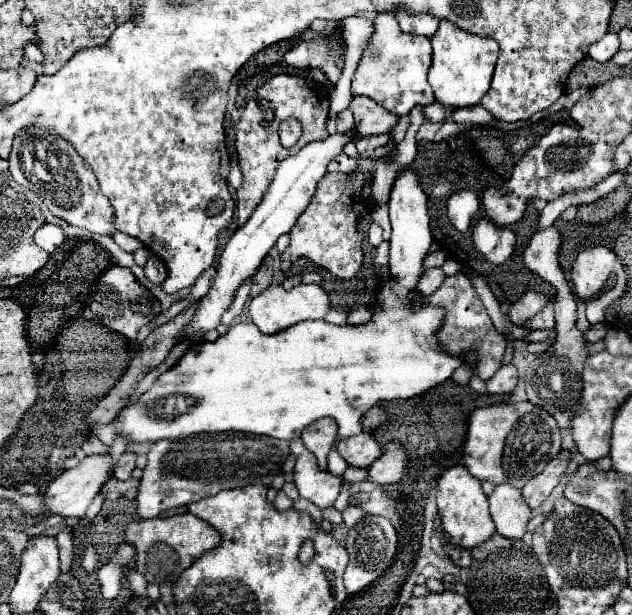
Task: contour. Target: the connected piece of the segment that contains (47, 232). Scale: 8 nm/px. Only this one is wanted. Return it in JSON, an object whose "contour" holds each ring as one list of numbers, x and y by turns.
{"contour":[[42,224,42,226,36,230,36,234,34,234,34,242,36,242,42,250,46,250,46,252,52,254,52,252,64,242,64,232,62,232,62,228,56,226,56,224]]}

